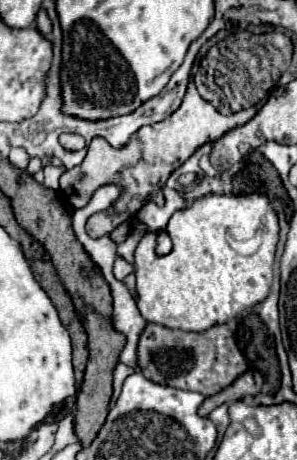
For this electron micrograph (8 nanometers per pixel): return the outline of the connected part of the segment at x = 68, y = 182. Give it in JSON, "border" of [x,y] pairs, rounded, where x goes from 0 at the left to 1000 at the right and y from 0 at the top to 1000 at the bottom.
{"border":[[[643,167],[609,233],[589,246],[576,246],[556,263],[535,263],[529,272],[475,276],[434,302],[434,311],[414,315],[407,324],[380,324],[354,302],[320,298],[300,311],[300,328],[293,328],[293,341],[279,346],[279,354],[246,363],[246,367],[226,367],[205,380],[212,428],[232,437],[239,450],[266,454],[266,450],[293,446],[293,437],[306,433],[320,411],[333,411],[340,402],[360,402],[360,398],[407,402],[414,420],[401,428],[401,437],[387,446],[374,446],[360,459],[306,467],[293,480],[293,507],[306,515],[347,515],[347,511],[374,507],[394,489],[407,489],[421,476],[455,472],[495,437],[519,437],[529,446],[549,448],[556,430],[545,415],[562,385],[603,359],[616,359],[650,337],[650,328],[663,320],[677,320],[684,311],[717,311],[751,289],[764,289],[771,280],[832,267],[865,248],[896,220],[899,213],[835,237],[774,250],[744,250],[731,237],[717,237],[717,228],[704,228],[704,220],[690,220],[663,202]]]}

